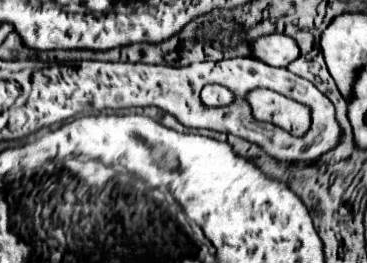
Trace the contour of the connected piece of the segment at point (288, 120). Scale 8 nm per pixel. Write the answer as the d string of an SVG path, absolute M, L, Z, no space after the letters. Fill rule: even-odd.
M254 90L248 94L252 114L260 122L272 122L282 126L290 134L301 137L310 130L310 108L296 100L290 100L272 90Z

